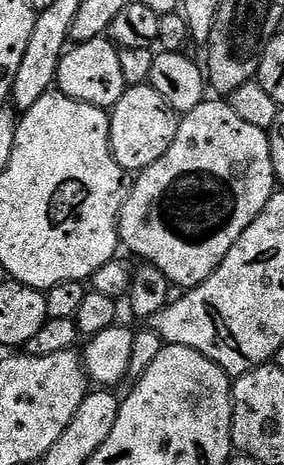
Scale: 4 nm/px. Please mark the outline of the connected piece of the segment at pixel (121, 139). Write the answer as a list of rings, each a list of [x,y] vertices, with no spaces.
[[[145,84],[128,87],[122,100],[118,100],[118,104],[112,107],[108,123],[110,124],[110,144],[114,160],[118,160],[118,164],[126,172],[132,172],[132,170],[139,172],[150,168],[150,164],[154,164],[154,160],[166,156],[170,144],[174,144],[174,136],[180,127],[180,118],[176,111],[170,108],[170,104],[166,104],[166,100],[162,100],[162,96],[158,96],[158,92],[151,84]]]

